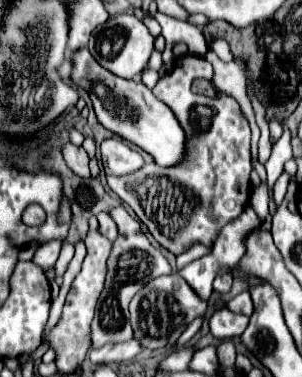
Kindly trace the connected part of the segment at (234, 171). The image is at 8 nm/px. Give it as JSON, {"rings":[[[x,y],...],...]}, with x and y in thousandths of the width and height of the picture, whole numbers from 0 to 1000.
{"rings":[[[606,146],[579,162],[579,183],[533,204],[520,225],[507,231],[507,252],[533,263],[566,294],[586,305],[599,337],[619,358],[619,416],[599,438],[540,448],[513,432],[487,432],[467,454],[434,459],[421,469],[368,469],[354,464],[354,491],[368,507],[381,507],[447,565],[454,576],[487,597],[493,618],[566,671],[593,676],[606,660],[619,660],[632,645],[666,639],[672,650],[699,650],[732,613],[732,602],[791,576],[811,544],[825,544],[825,523],[838,512],[831,491],[831,342],[825,321],[805,305],[791,273],[778,257],[719,241],[712,257],[672,257],[632,247],[632,220],[646,210],[705,210],[705,178],[692,162],[652,146]]]}

